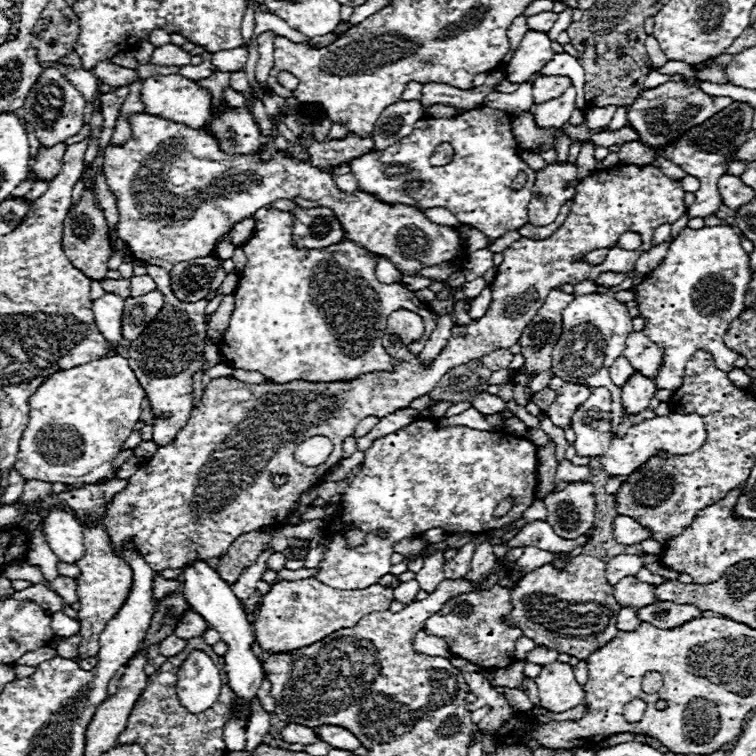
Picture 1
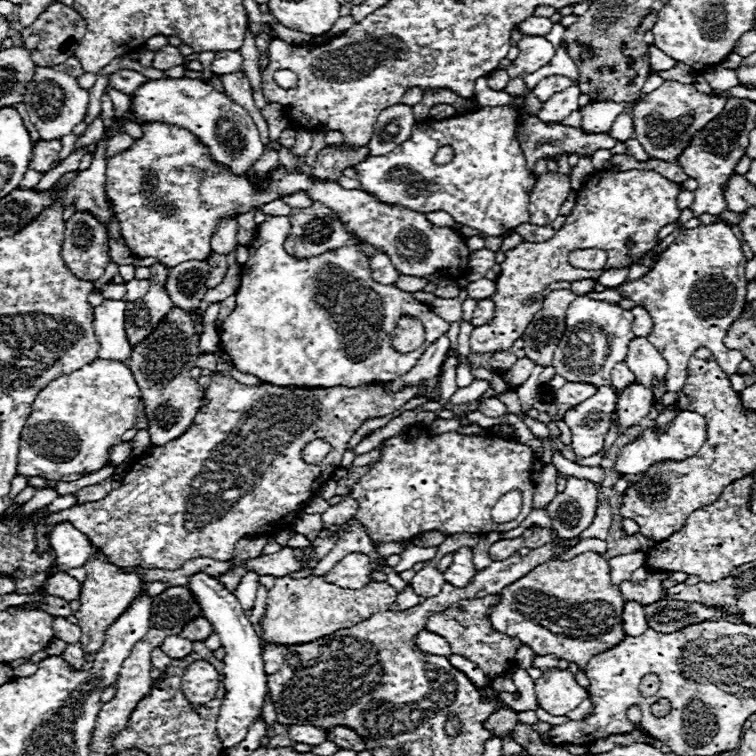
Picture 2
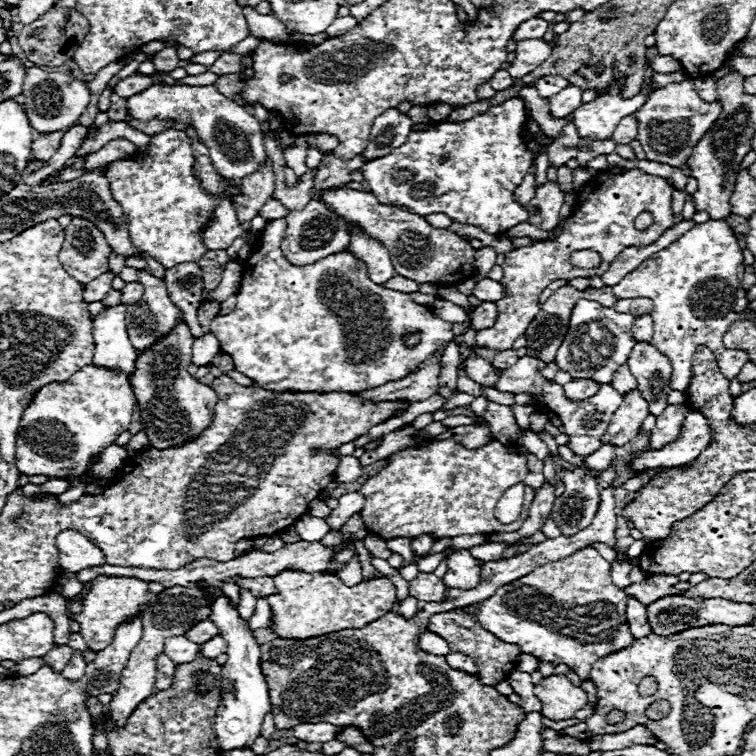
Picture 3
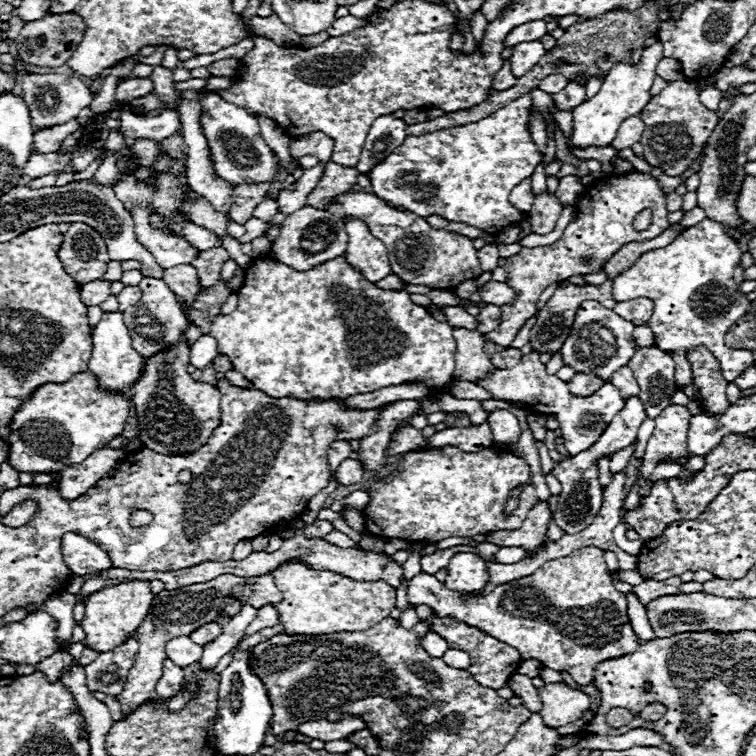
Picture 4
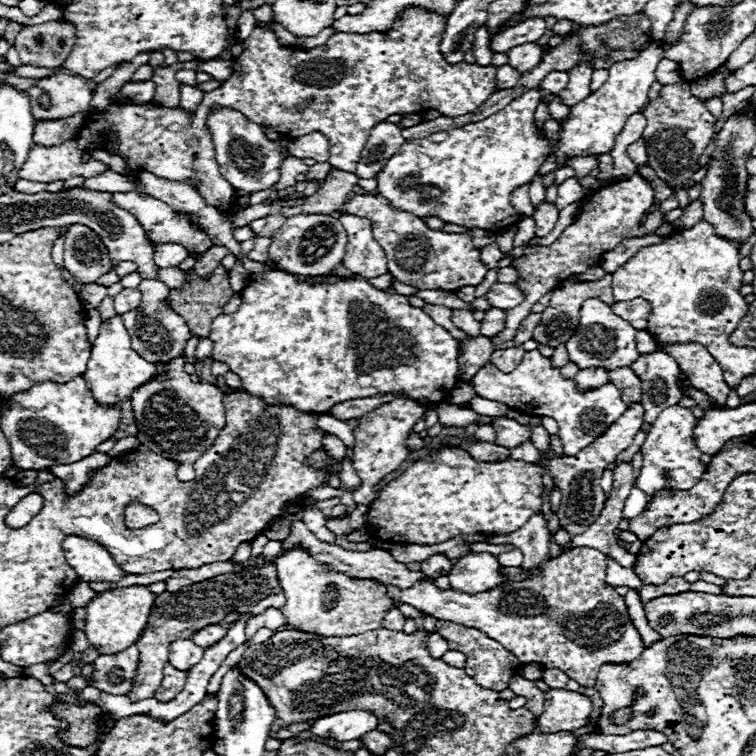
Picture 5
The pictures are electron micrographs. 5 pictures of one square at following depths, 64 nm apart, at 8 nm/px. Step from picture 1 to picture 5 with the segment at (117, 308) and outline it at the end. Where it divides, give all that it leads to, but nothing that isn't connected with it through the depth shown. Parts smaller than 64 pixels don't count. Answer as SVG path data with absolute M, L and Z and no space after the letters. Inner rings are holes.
M116 314L108 320L102 320L98 338L92 344L92 354L88 360L88 370L84 372L84 378L88 386L92 386L92 394L96 396L98 402L104 404L118 404L130 398L132 390L148 382L152 376L156 376L156 368L140 358L132 346L130 346L130 334L124 328L122 318Z

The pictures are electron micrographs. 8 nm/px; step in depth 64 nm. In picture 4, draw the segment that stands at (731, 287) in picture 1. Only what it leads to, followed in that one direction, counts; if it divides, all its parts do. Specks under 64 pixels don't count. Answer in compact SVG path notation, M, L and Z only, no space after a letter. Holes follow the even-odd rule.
M706 218L700 224L686 228L666 248L658 248L658 250L644 254L630 270L626 270L618 278L614 278L614 300L616 302L640 298L640 296L650 298L654 302L654 314L648 320L648 324L656 336L654 346L672 354L676 364L675 383L678 389L692 383L691 366L687 363L686 354L688 354L688 350L692 350L696 346L706 346L716 356L716 360L720 362L720 370L728 382L734 382L748 366L754 364L752 352L734 350L724 344L724 334L730 330L732 322L742 318L750 306L750 300L746 298L746 294L740 292L740 284L744 282L744 268L740 266L740 256L742 256L742 252L738 248L738 242L732 236L728 236L724 226L720 222Z

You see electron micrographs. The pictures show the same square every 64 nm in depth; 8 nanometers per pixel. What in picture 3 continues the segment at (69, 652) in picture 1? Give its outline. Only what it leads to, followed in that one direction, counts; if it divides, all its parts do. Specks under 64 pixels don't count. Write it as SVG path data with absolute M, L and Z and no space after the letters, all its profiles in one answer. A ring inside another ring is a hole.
M74 650L72 658L68 660L68 664L64 666L62 674L70 680L80 680L84 676L84 668L86 668L86 662L84 662L84 656L80 650Z

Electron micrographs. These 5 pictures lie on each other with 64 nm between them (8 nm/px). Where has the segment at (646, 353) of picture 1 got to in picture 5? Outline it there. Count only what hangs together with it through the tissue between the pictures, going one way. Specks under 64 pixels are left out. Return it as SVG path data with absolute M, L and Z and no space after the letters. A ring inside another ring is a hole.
M660 350L640 354L630 368L636 370L642 382L642 406L646 422L652 424L662 410L678 404L678 400L684 396L686 380L682 378L678 362L670 354L664 354Z

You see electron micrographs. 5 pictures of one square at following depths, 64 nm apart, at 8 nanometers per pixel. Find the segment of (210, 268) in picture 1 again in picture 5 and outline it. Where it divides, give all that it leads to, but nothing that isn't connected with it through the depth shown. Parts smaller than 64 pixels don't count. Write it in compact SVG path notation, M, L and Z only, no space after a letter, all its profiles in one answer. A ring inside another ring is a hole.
M178 266L176 268L168 268L168 270L160 270L158 272L158 280L162 280L168 288L182 288L186 282L186 274L190 272L182 272Z

